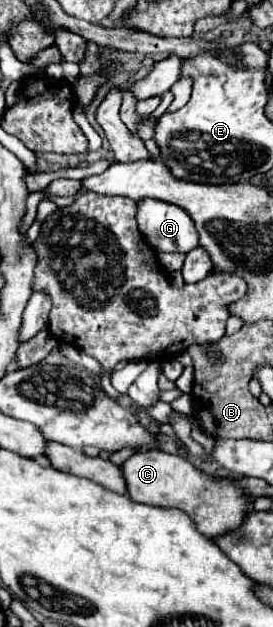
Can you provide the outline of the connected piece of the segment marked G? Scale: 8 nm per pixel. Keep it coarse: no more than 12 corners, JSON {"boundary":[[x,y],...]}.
{"boundary":[[143,199],[137,223],[157,251],[199,243],[181,207]]}

